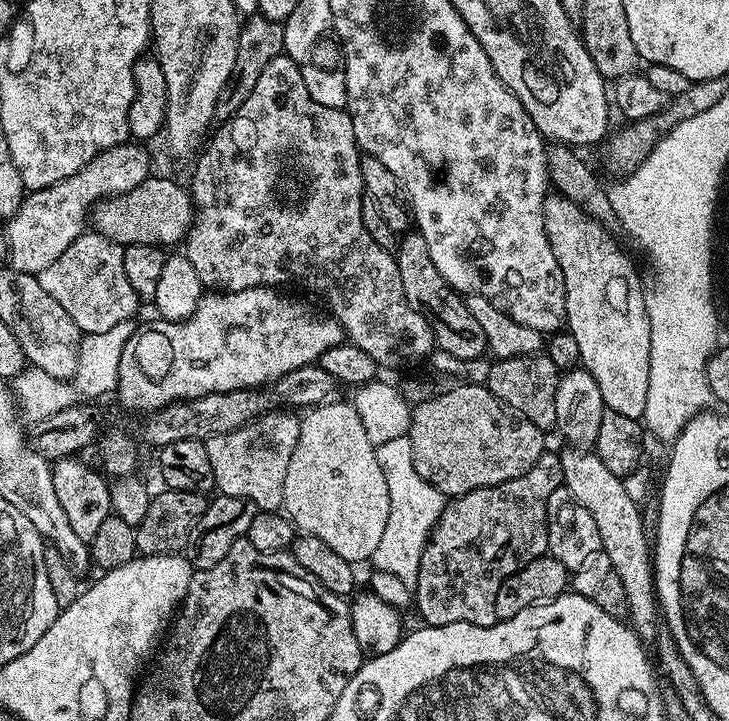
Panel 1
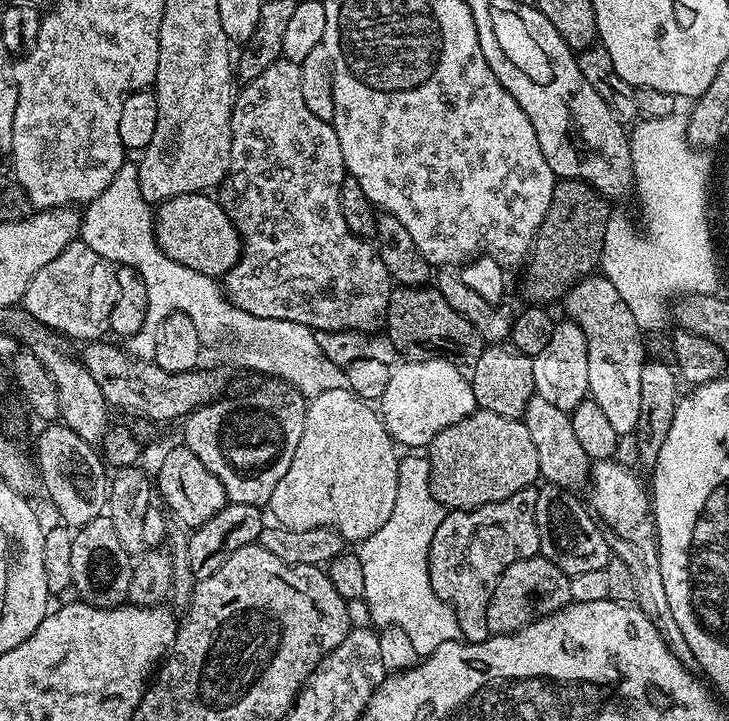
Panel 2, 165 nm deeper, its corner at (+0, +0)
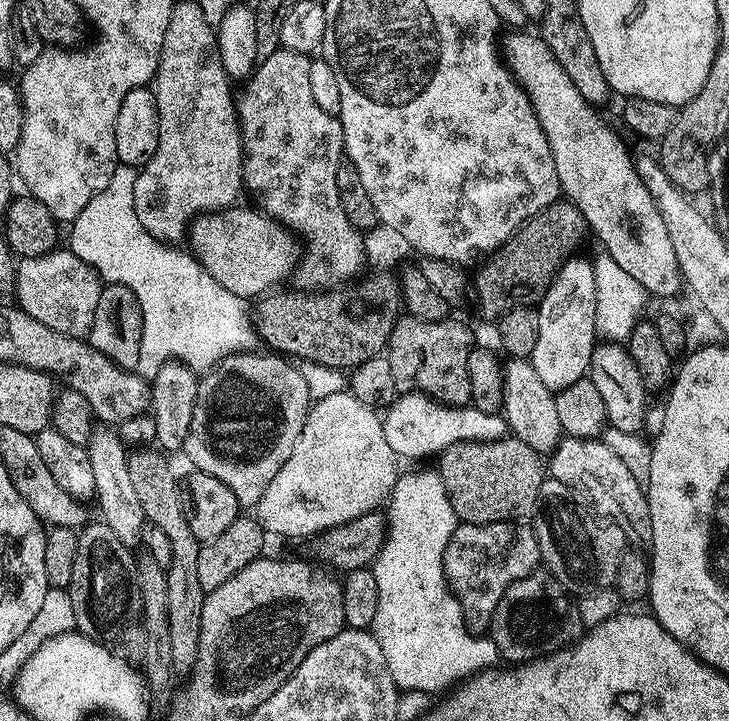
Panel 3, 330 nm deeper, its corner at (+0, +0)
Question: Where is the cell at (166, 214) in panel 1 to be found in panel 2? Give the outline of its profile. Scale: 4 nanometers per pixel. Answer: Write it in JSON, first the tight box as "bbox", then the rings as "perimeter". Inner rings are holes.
{"bbox":[154,192,242,278],"perimeter":[[[191,192],[164,201],[154,212],[156,240],[166,258],[174,258],[174,262],[190,266],[198,274],[223,278],[238,262],[242,245],[238,230],[219,199],[210,197],[203,192]]]}

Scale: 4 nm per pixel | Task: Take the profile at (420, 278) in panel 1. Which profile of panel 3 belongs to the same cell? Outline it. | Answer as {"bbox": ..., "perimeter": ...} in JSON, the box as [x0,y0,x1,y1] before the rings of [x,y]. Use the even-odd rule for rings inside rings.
{"bbox":[386,315,474,407],"perimeter":[[[405,315],[397,320],[386,349],[397,393],[418,392],[443,405],[465,407],[472,398],[468,355],[473,347],[474,341],[467,326],[459,324],[455,318],[422,322]]]}

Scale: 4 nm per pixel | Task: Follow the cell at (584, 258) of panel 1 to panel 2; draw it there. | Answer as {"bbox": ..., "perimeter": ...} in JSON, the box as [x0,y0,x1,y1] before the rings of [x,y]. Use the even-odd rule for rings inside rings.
{"bbox":[562,274,645,436],"perimeter":[[[589,274],[568,289],[562,305],[568,311],[567,319],[582,330],[588,347],[588,394],[602,409],[610,427],[619,436],[635,432],[638,426],[638,406],[642,398],[638,395],[644,353],[645,337],[635,322],[630,306],[622,300],[618,290],[603,274]]]}

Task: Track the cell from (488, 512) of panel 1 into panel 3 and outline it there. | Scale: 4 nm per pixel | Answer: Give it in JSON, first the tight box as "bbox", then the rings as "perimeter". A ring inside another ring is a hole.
{"bbox":[444,520,541,634],"perimeter":[[[514,520],[493,524],[457,523],[446,546],[444,576],[460,604],[466,627],[477,634],[487,633],[494,610],[498,610],[498,602],[502,602],[502,594],[506,594],[514,582],[533,575],[541,564],[535,531],[527,523]]]}

